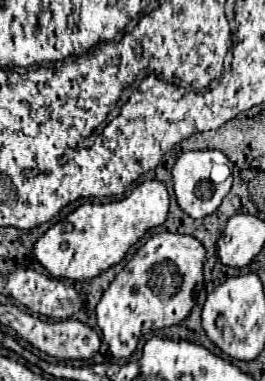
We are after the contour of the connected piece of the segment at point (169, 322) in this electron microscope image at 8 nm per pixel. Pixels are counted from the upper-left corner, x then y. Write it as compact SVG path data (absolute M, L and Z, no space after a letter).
M159 232L115 276L95 310L103 340L115 358L129 358L147 332L181 324L191 314L195 306L193 290L203 284L205 254L205 246L193 236Z

